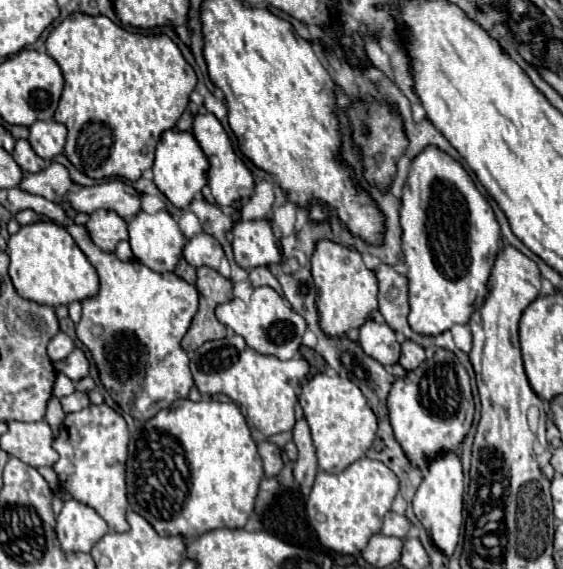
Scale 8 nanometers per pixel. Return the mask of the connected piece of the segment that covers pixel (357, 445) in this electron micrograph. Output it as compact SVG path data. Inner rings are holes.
M317 373L301 387L299 405L303 409L305 421L309 423L317 461L323 471L341 473L353 461L361 459L371 447L373 435L377 431L377 417L367 405L367 399L363 397L361 389L349 379Z

